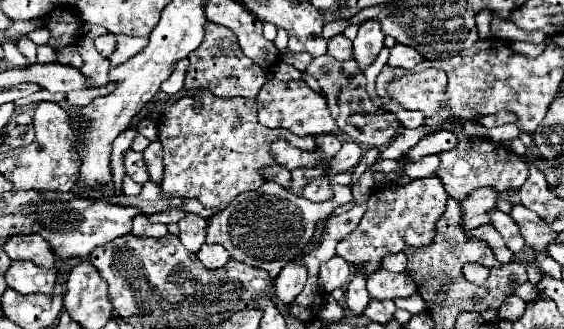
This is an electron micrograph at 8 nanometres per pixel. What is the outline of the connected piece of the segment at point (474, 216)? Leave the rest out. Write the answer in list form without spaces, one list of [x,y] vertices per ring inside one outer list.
[[[482,187],[472,191],[472,195],[468,195],[462,201],[464,229],[474,229],[474,227],[490,223],[490,211],[496,207],[500,199],[504,199],[504,193],[498,193],[492,187]]]

